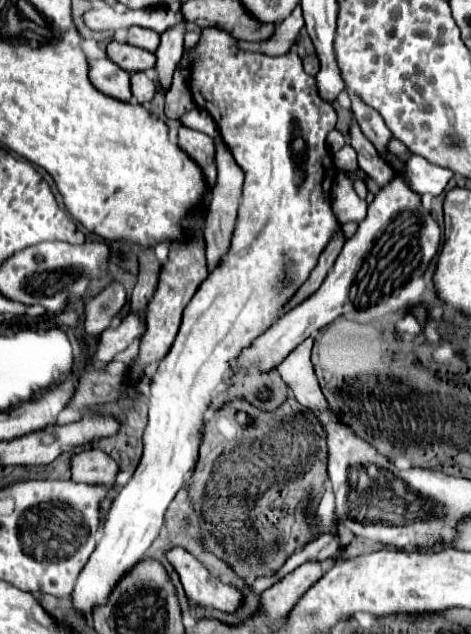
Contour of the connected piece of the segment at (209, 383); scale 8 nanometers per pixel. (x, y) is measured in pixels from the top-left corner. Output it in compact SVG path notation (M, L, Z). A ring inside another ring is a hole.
M201 30L201 44L191 52L193 72L189 88L195 104L211 114L235 162L245 172L237 224L233 230L229 252L219 260L215 270L209 272L209 276L201 282L195 296L187 304L179 334L151 378L149 420L143 434L143 456L129 484L113 500L97 548L79 574L79 580L71 592L73 610L79 616L87 616L97 606L105 606L119 580L145 558L149 546L159 536L167 506L183 488L185 474L195 466L197 450L203 438L199 428L203 424L203 414L211 406L215 388L223 382L225 372L231 368L231 362L241 354L241 350L251 346L259 334L263 334L279 320L279 316L287 308L287 302L309 278L311 270L317 266L321 252L341 228L337 216L331 210L329 194L335 178L335 168L325 144L327 134L335 128L337 122L333 106L319 98L315 90L315 78L303 72L301 58L295 50L285 56L265 56L259 52L237 50L235 44L237 40L229 34L223 34L223 30ZM193 432L199 432L197 440L191 440Z

